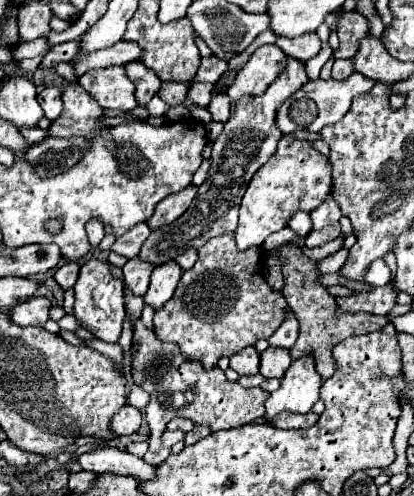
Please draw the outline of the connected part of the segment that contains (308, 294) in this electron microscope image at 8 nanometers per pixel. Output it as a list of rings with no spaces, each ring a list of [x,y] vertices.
[[[284,243],[276,247],[276,255],[282,263],[282,275],[284,275],[284,289],[282,295],[288,303],[288,307],[296,313],[298,323],[300,323],[300,335],[298,341],[294,343],[294,347],[290,349],[292,359],[300,359],[300,357],[312,357],[316,371],[322,379],[330,377],[334,373],[334,359],[332,359],[332,347],[338,345],[340,341],[344,341],[346,337],[352,335],[364,335],[364,333],[372,333],[372,331],[380,331],[388,319],[380,317],[380,315],[372,315],[372,313],[340,313],[336,299],[326,291],[326,287],[322,287],[316,277],[316,263],[310,261],[308,257],[302,255],[302,249],[296,243]]]

